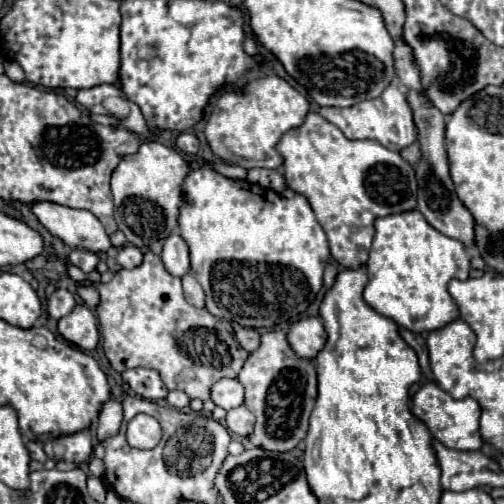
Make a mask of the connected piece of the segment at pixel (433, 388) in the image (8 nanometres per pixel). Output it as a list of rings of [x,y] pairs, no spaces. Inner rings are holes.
[[[423,383],[419,391],[413,397],[413,415],[427,425],[431,431],[433,439],[441,441],[449,449],[459,449],[459,451],[477,451],[483,445],[481,433],[479,433],[479,417],[481,417],[481,407],[475,399],[453,399],[449,393],[445,393],[437,383]]]

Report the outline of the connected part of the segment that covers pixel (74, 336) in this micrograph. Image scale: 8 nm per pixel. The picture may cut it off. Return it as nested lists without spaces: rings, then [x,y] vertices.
[[[77,305],[67,317],[59,319],[59,333],[83,351],[93,351],[99,341],[95,311],[87,305]]]

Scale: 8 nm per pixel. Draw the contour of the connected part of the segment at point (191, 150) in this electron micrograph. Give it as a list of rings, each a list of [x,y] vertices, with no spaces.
[[[181,133],[177,137],[177,147],[187,155],[195,155],[199,151],[199,139],[193,133]]]

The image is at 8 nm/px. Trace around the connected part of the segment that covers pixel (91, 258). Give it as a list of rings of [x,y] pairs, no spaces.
[[[75,249],[75,251],[69,255],[69,261],[71,261],[75,267],[79,267],[81,271],[89,273],[89,271],[93,271],[93,269],[97,267],[99,257],[97,257],[95,253],[91,253],[91,251],[85,251],[85,249]]]

